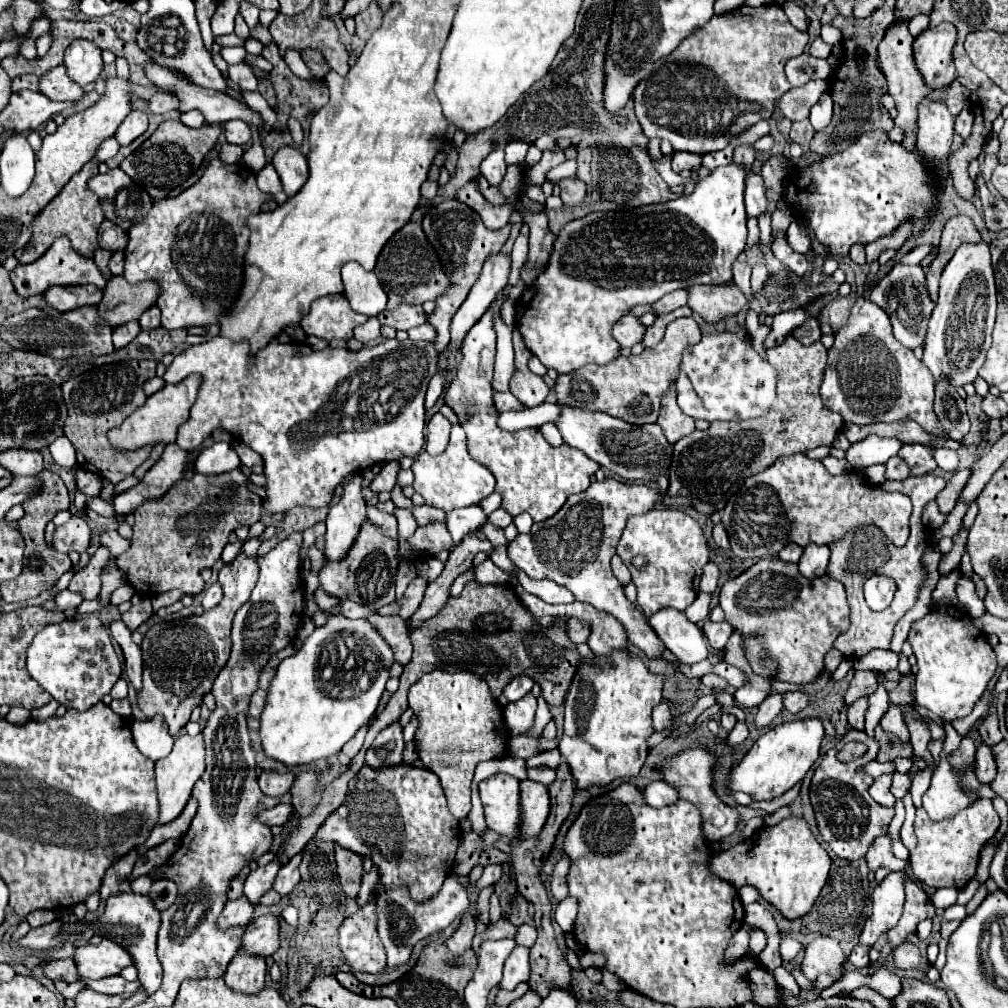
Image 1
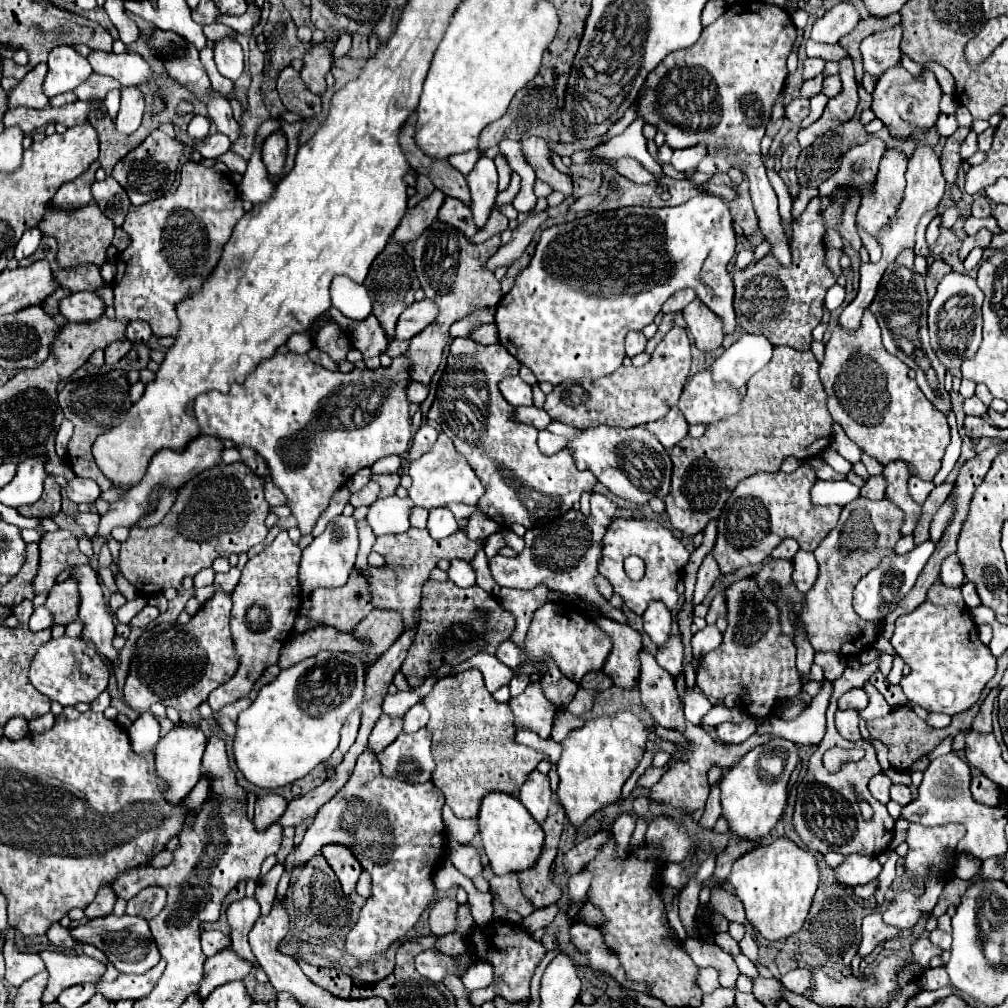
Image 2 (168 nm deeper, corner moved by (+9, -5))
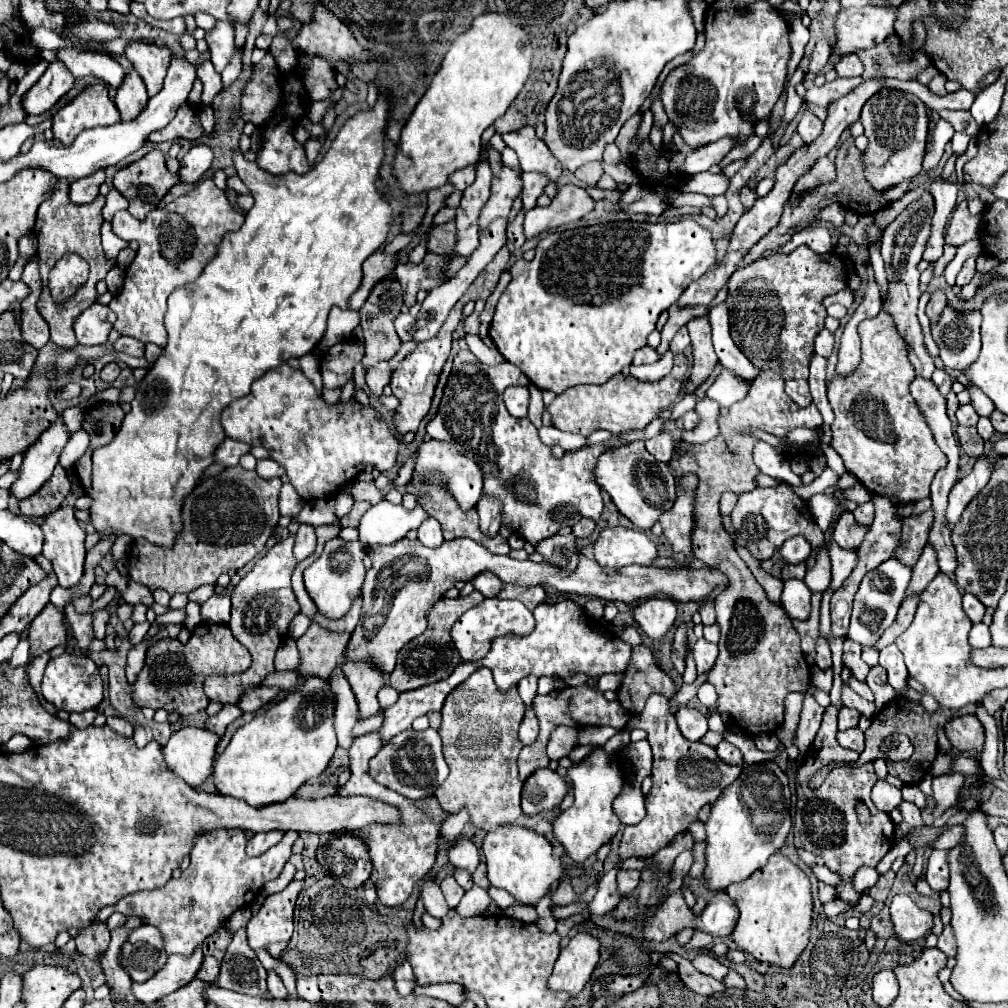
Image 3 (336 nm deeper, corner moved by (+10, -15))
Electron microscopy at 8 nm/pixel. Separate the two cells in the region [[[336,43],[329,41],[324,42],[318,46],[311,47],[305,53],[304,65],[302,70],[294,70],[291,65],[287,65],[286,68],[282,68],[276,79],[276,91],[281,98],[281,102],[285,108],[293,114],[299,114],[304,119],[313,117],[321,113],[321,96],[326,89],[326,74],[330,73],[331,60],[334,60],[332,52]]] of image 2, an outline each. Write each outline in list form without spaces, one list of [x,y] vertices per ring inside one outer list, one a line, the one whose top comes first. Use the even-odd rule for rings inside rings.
[[[329,41],[318,46],[311,47],[305,53],[304,65],[300,70],[300,78],[303,80],[306,88],[317,95],[322,96],[326,89],[326,74],[330,73],[331,60],[334,60],[332,52],[336,43]]]
[[[291,65],[282,68],[276,79],[276,91],[285,108],[304,119],[321,113],[321,97],[311,93]]]

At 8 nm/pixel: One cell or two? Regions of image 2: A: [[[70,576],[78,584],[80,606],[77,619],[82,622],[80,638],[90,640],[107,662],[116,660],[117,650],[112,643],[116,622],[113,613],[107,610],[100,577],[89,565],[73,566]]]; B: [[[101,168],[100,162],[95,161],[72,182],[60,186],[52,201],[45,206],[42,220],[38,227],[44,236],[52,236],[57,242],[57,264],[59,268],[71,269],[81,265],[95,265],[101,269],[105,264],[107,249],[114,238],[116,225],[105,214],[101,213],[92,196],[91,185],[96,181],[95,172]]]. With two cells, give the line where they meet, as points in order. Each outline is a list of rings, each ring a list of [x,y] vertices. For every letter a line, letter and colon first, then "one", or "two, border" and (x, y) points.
A: one
B: two, border (92, 199), (85, 205), (71, 208), (55, 206), (51, 203), (52, 201)

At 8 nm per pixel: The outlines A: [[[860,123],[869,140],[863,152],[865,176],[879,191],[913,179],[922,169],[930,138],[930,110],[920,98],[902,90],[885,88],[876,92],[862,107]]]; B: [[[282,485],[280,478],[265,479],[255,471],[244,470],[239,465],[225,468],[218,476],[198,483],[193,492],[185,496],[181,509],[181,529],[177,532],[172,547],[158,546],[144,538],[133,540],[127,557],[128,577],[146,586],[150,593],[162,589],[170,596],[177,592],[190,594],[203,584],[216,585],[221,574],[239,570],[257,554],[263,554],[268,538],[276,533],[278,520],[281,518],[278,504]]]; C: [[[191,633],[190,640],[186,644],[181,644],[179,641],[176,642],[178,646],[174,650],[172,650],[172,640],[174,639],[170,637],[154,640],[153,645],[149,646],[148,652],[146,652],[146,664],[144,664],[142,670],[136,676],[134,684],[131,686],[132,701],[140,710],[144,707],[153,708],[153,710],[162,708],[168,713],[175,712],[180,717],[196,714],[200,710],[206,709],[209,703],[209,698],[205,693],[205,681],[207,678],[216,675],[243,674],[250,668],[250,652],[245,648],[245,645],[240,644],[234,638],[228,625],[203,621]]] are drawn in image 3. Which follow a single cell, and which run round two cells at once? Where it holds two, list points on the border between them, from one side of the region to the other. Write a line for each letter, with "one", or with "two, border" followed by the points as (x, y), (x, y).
A: one
B: one
C: one

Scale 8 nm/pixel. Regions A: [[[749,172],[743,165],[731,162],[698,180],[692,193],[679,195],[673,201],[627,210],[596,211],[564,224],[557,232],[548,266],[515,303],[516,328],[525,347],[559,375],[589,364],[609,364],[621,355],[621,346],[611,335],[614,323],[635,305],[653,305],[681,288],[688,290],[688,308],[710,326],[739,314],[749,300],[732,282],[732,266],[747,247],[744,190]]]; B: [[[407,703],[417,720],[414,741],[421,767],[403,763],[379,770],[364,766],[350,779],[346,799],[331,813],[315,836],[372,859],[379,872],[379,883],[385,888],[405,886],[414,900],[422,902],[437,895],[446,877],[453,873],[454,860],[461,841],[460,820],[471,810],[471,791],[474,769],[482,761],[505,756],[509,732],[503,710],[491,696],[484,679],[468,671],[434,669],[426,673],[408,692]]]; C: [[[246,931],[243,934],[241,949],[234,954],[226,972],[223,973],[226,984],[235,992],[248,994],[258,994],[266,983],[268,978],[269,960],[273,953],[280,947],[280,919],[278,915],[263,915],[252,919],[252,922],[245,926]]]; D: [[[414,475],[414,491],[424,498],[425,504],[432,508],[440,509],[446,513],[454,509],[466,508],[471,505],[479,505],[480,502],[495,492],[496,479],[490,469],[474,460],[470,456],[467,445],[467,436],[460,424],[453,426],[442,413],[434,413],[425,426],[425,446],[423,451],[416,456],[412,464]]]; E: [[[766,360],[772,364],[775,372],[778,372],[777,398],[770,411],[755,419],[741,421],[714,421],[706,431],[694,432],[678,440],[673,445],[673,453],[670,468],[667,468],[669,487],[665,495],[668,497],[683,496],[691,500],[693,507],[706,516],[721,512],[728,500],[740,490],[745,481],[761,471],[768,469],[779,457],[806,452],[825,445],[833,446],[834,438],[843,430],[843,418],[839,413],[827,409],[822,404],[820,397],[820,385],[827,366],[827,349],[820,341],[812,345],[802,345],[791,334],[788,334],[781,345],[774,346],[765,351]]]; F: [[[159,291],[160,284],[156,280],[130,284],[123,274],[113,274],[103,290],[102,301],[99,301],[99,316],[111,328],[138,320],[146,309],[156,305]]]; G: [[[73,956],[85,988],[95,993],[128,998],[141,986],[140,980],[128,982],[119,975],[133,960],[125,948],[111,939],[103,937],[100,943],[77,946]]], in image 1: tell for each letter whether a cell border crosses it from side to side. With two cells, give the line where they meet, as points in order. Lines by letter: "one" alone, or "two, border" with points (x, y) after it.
A: two, border (731, 282), (718, 284), (700, 283), (694, 284), (687, 289)
B: two, border (422, 768), (431, 770), (435, 774), (439, 780), (447, 808), (459, 820)
C: two, border (241, 948), (254, 955), (261, 955), (268, 960)
D: two, border (453, 426), (450, 429), (448, 442), (444, 450), (433, 455), (429, 454), (424, 448)
E: one
F: one
G: two, border (118, 975), (114, 974), (103, 978), (83, 980)

